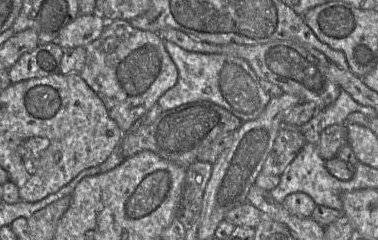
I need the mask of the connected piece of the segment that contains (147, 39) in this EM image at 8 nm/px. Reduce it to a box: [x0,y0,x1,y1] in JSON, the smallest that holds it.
[79,21,178,133]

